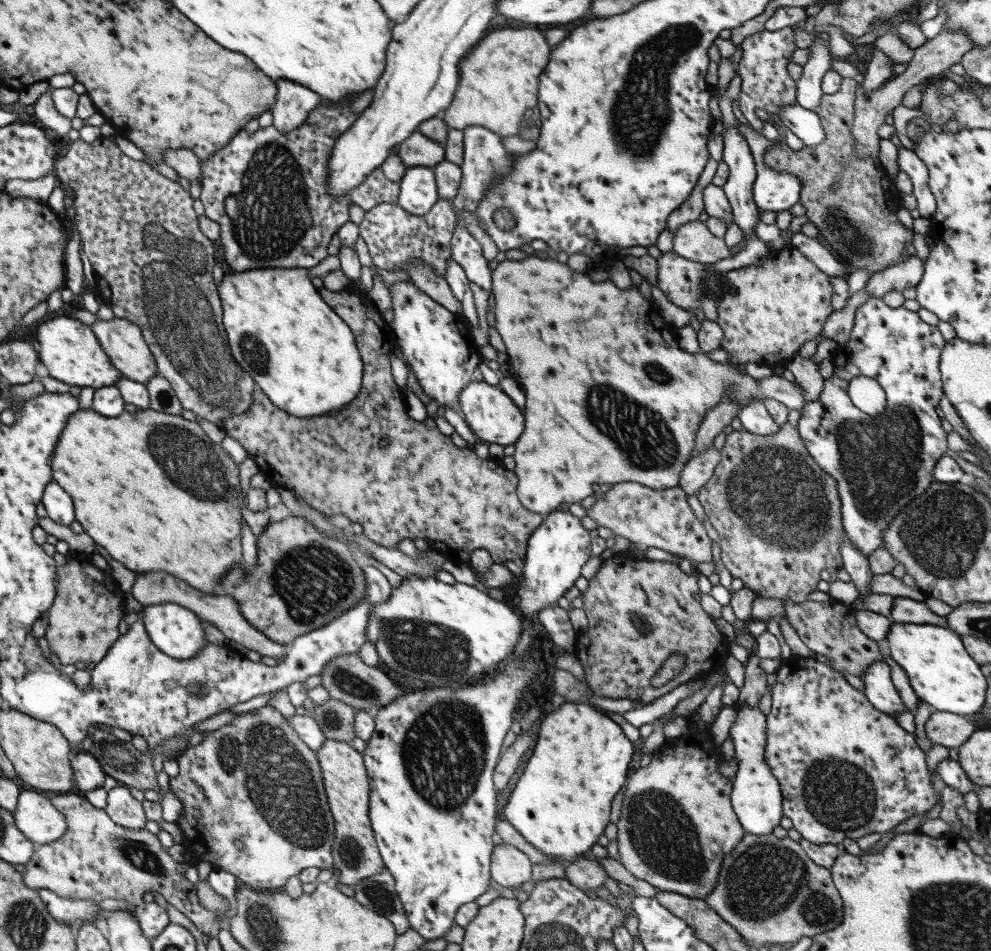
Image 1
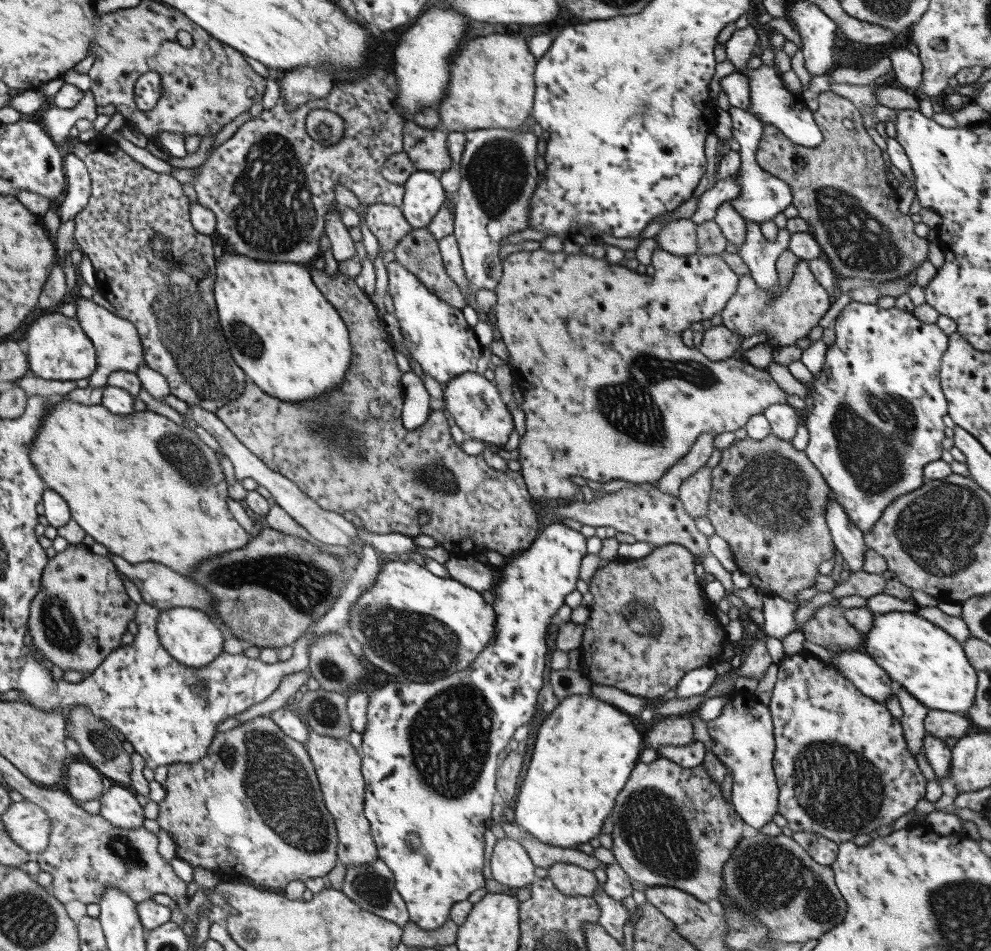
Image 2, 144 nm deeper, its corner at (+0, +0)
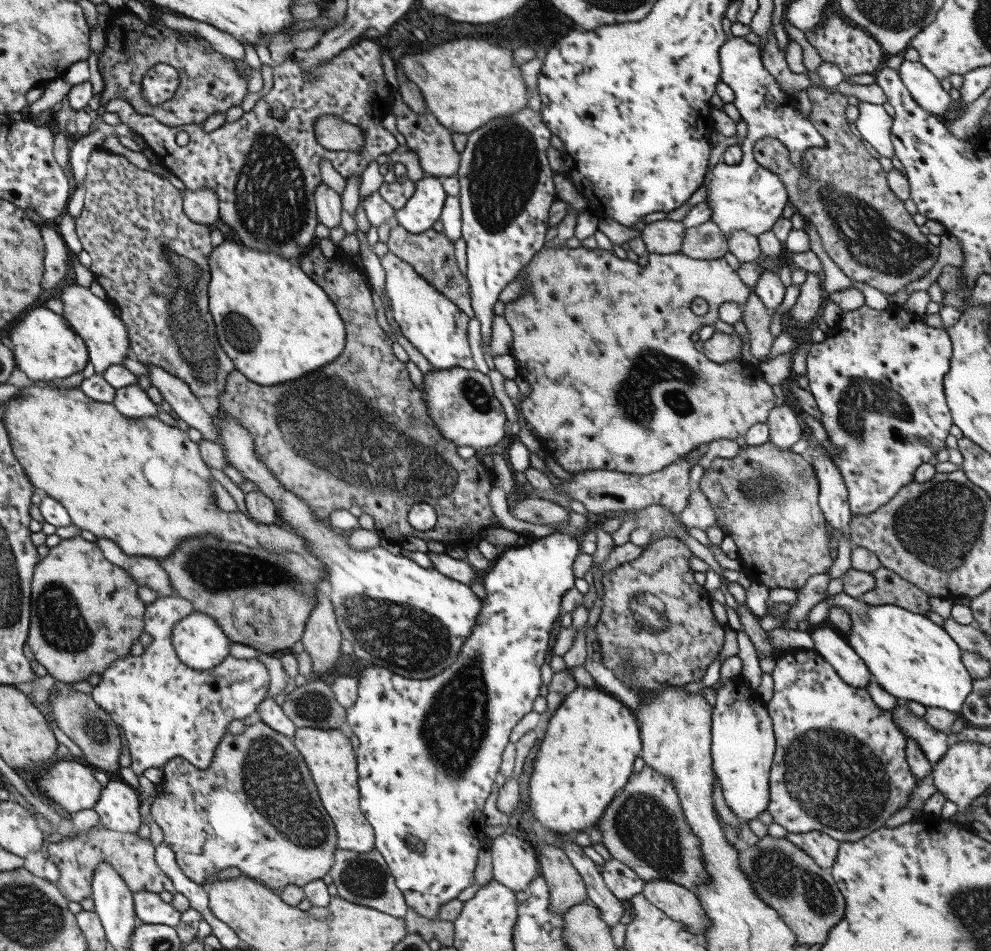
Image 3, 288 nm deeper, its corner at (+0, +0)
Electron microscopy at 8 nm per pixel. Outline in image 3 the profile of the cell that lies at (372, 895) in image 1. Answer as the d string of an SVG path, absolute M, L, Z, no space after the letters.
M337 848L335 862L333 862L329 874L333 878L333 886L337 888L339 898L359 904L359 906L375 908L375 910L395 916L395 918L405 918L405 910L409 906L405 904L401 890L395 886L395 878L389 874L385 858L377 850L367 852L367 854L357 854L357 852L341 852Z

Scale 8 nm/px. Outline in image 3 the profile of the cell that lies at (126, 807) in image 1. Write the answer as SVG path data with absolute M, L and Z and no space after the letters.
M107 782L93 810L99 814L99 824L113 832L139 832L141 798L135 788L123 782Z

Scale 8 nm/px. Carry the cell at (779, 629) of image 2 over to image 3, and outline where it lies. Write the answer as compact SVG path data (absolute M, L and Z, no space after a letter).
M839 592L809 610L805 620L809 628L821 626L827 620L829 608L849 610L853 628L845 634L845 642L867 664L873 680L877 680L883 690L897 696L901 702L913 700L923 704L923 708L943 708L953 714L961 712L965 698L973 690L973 678L961 660L959 644L941 626L905 608L893 604L869 606Z

